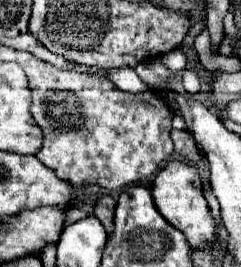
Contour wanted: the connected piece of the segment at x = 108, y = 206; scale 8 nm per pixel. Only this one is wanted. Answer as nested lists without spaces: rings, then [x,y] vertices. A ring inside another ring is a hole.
[[[103,196],[95,204],[95,216],[107,230],[107,234],[113,234],[113,214],[115,214],[115,200],[111,196]]]

